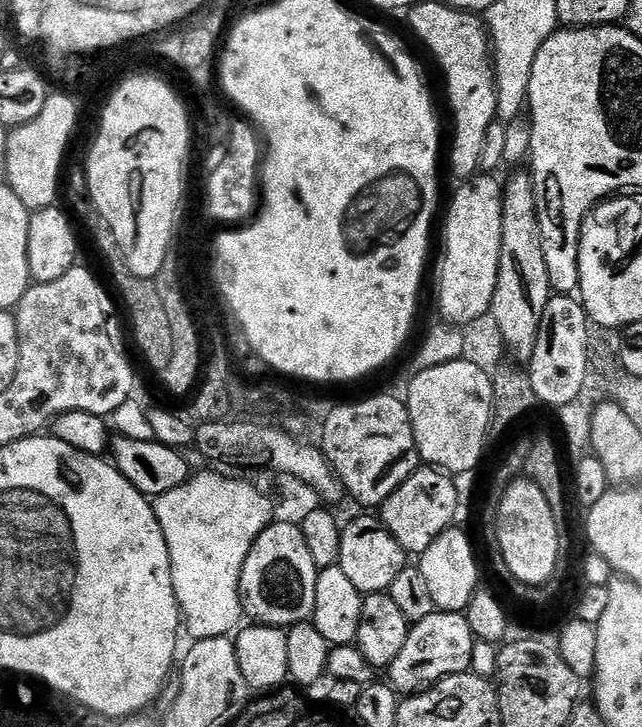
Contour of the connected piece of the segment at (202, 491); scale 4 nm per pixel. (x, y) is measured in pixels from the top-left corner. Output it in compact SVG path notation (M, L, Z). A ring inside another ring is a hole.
M200 472L197 476L195 473L187 484L172 490L172 496L166 493L155 497L154 507L170 554L174 594L178 598L183 631L187 635L189 632L193 641L235 633L241 627L240 616L242 620L240 579L244 563L258 534L273 523L273 501L268 501L254 485L244 480L231 480L216 472Z

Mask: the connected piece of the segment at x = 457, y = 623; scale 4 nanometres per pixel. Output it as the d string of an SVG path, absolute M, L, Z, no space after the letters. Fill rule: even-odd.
M432 612L430 618L422 618L422 622L409 627L401 653L386 669L387 679L401 697L419 696L436 687L438 682L469 671L476 641L464 612Z

